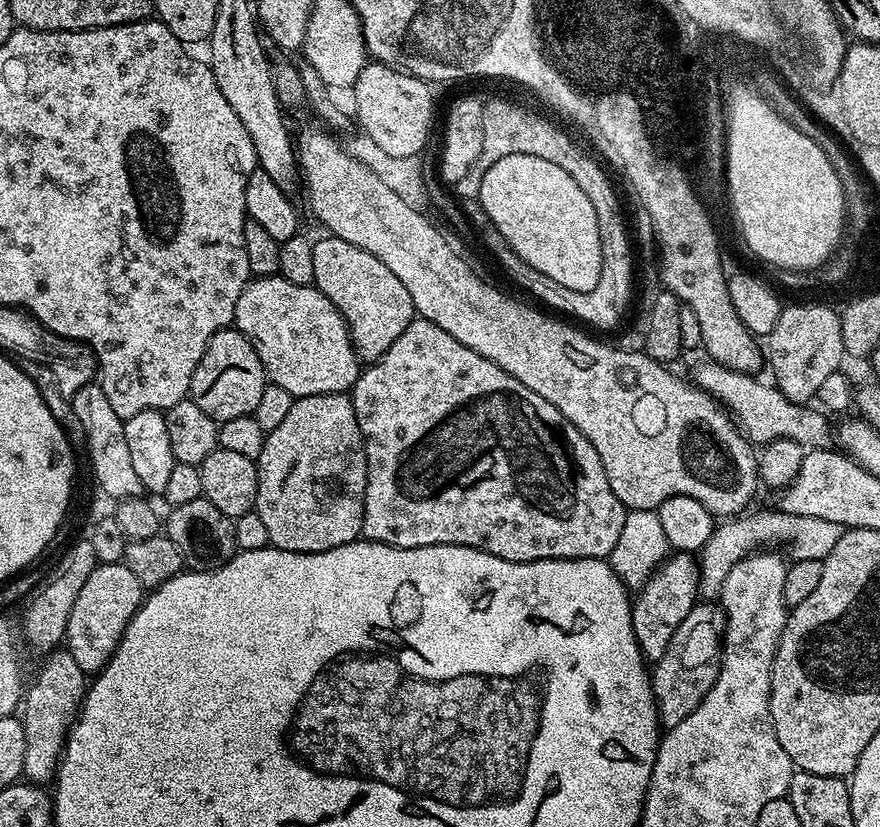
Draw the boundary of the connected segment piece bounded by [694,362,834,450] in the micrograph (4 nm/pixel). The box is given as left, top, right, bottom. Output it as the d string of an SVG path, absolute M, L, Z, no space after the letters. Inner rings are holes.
M715 362L700 364L696 368L694 383L708 395L719 400L721 405L736 421L741 432L752 441L753 445L763 446L771 440L790 438L803 444L805 449L827 448L833 443L834 428L828 425L829 417L823 411L815 412L812 406L796 404L781 394L771 383L763 384L755 375L746 372L735 372ZM832 440L832 441L831 441Z

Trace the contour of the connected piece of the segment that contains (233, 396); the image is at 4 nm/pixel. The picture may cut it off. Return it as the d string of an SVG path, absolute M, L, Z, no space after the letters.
M235 327L220 329L210 338L194 370L190 398L214 421L251 416L256 411L262 390L266 387L264 367L249 340Z

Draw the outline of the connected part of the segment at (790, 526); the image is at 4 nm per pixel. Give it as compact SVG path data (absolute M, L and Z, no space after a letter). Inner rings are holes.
M779 510L751 512L725 519L713 527L711 538L698 556L700 592L708 595L705 597L719 597L722 586L726 582L726 576L734 570L736 563L761 546L776 546L780 538L788 538L792 542L792 554L790 554L792 560L824 561L845 531L838 522L826 522L826 518L791 516L790 513Z

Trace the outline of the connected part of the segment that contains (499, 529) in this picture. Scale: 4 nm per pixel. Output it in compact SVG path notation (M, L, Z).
M419 318L412 319L410 326L406 326L406 330L402 330L402 334L398 334L398 342L394 342L394 346L390 346L390 350L387 354L381 356L380 359L375 362L369 363L367 367L361 371L360 377L356 379L356 383L353 384L350 389L350 399L352 409L356 415L356 421L360 427L360 437L364 440L364 457L366 458L363 539L373 540L379 544L398 546L399 548L421 548L422 546L434 546L435 544L466 546L467 548L477 548L486 554L494 554L498 558L509 560L510 562L518 562L519 564L534 562L535 560L577 560L578 558L594 558L595 560L599 560L601 558L611 557L614 546L618 542L618 534L622 534L622 526L626 522L628 512L625 509L624 503L618 498L618 494L614 494L614 490L610 490L608 475L591 442L589 442L557 408L550 406L550 402L546 402L546 398L542 398L538 394L534 394L534 390L522 386L522 382L518 382L518 378L506 374L506 370L502 370L494 362L482 358L482 354L478 354L474 350L467 348L462 342L458 342L458 338L454 338L434 322L421 320Z

